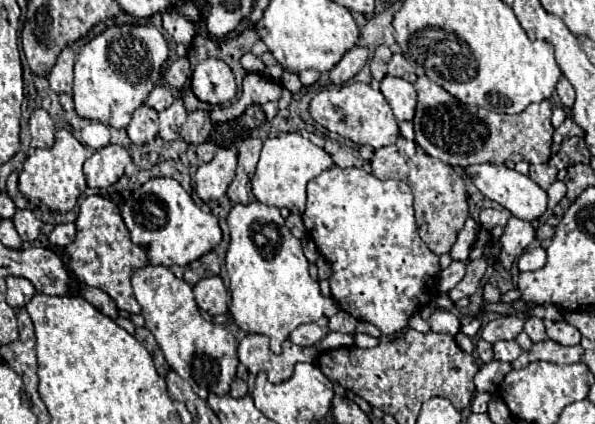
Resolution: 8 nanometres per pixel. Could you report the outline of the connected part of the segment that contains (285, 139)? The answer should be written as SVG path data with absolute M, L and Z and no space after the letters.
M281 133L277 137L269 137L263 143L261 159L257 163L257 171L251 181L253 195L265 205L287 207L291 213L303 213L307 181L315 179L333 165L335 163L329 153L325 153L321 147L313 145L309 139L301 137L299 133Z

